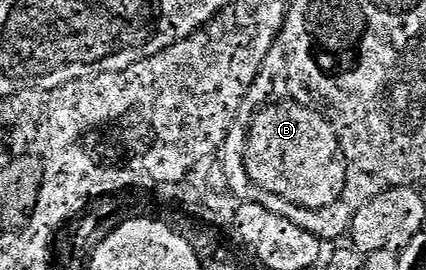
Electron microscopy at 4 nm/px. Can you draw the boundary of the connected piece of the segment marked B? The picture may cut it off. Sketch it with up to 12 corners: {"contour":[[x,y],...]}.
{"contour":[[291,101],[259,108],[244,171],[265,196],[334,205],[346,157]]}

